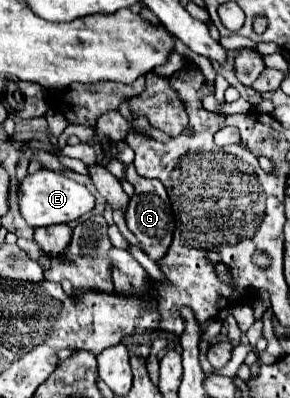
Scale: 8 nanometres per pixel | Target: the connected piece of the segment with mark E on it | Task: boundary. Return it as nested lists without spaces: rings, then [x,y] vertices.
[[[38,170],[36,174],[26,176],[26,180],[18,190],[18,202],[20,202],[20,212],[24,220],[34,228],[74,222],[84,214],[88,214],[90,210],[94,210],[94,204],[96,204],[94,196],[84,186],[52,170]]]

